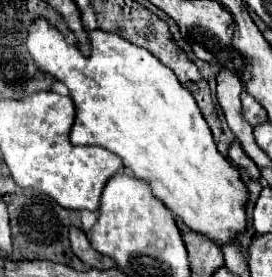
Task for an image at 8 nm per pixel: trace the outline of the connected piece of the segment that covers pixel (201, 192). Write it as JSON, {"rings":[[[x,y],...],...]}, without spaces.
{"rings":[[[36,18],[28,28],[26,48],[38,70],[50,74],[58,82],[66,84],[70,98],[76,108],[76,118],[70,130],[72,144],[96,144],[114,154],[118,154],[126,168],[134,172],[136,178],[148,180],[152,192],[162,200],[174,214],[178,214],[192,230],[210,234],[212,240],[228,242],[246,226],[244,206],[248,200],[248,190],[240,180],[240,172],[216,150],[212,132],[200,114],[200,108],[192,94],[182,88],[178,78],[170,68],[166,68],[154,54],[140,48],[114,32],[92,30],[90,32],[90,56],[84,56],[78,46],[70,46],[66,36],[48,20]]]}

